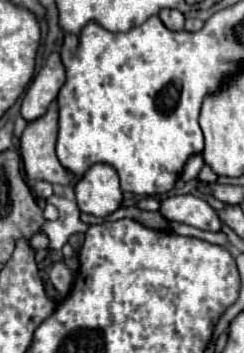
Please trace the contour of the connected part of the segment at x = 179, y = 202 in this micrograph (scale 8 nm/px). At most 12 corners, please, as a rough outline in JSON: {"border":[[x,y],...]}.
{"border":[[195,195],[161,201],[159,213],[205,231],[221,231],[211,205]]}

